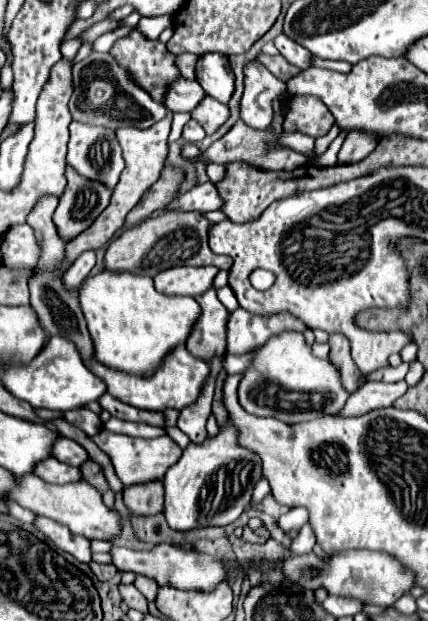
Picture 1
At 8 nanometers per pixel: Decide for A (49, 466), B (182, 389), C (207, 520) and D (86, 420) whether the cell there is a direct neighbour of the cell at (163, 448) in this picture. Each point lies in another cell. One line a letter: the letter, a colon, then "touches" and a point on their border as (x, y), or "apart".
A: apart
B: apart
C: touches (173, 464)
D: touches (96, 432)

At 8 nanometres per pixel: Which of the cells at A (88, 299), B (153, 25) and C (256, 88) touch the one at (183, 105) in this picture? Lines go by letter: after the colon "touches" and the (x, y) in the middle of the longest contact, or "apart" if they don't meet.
A: apart
B: apart
C: apart

